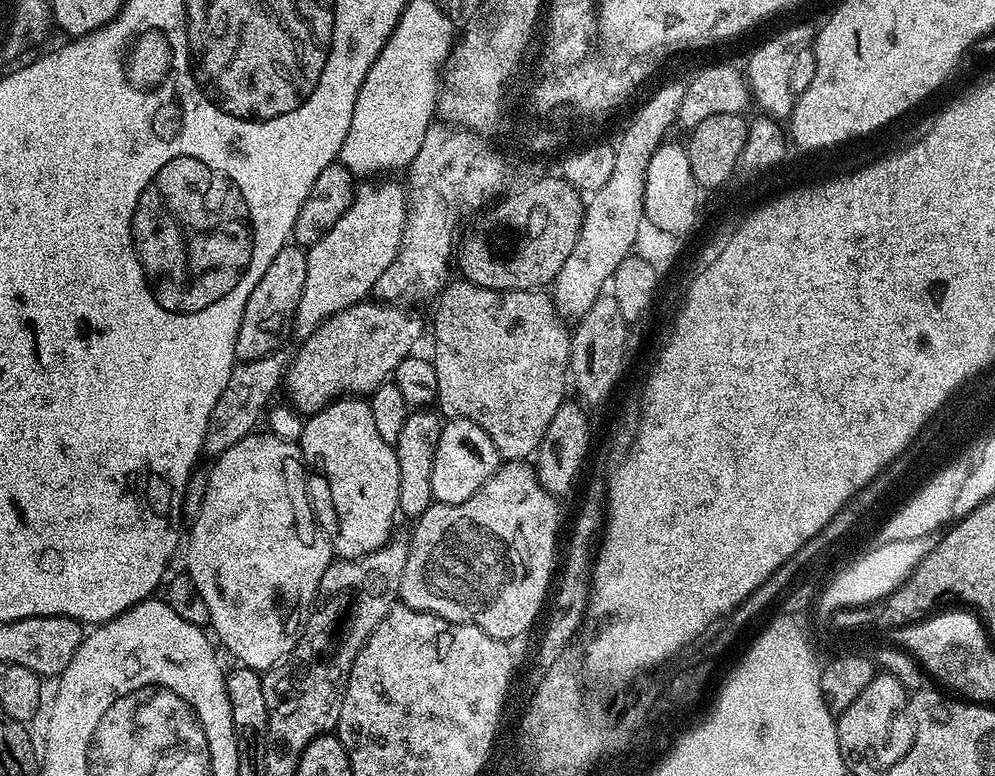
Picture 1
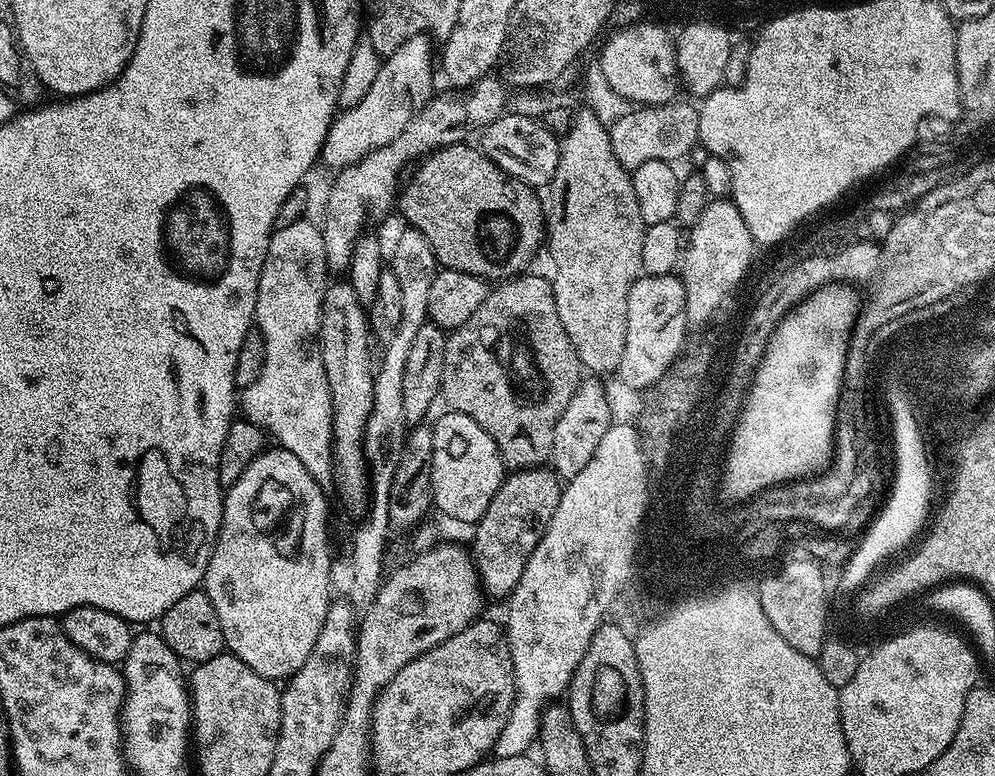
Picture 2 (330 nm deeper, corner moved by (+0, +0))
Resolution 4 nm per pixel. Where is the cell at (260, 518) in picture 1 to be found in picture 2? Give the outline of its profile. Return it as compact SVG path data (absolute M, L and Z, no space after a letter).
M272 446L260 453L242 470L242 478L231 484L224 492L224 513L220 519L220 533L216 536L216 545L212 548L212 557L206 566L206 574L202 591L214 602L214 610L218 614L218 622L222 622L222 634L224 635L224 647L237 656L254 674L262 674L262 678L273 682L287 681L298 669L304 665L306 658L310 658L310 650L314 650L314 642L318 639L318 630L322 630L322 621L326 618L326 610L330 603L329 580L334 556L328 549L328 500L324 497L325 489L314 477L282 447Z

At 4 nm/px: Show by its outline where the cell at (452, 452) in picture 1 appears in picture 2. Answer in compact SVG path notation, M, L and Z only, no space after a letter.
M451 410L445 411L445 416L440 416L432 429L432 503L435 511L442 515L457 520L460 524L475 525L477 520L486 514L490 502L494 502L494 494L498 494L498 486L504 481L506 469L504 460L500 456L498 446L474 418L466 414L458 414Z

